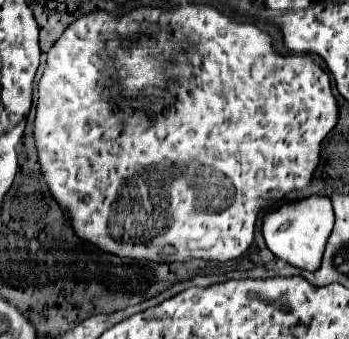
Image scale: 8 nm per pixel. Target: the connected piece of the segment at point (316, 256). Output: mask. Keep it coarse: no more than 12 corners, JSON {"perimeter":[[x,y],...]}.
{"perimeter":[[313,195],[267,213],[275,257],[317,271],[333,207]]}

